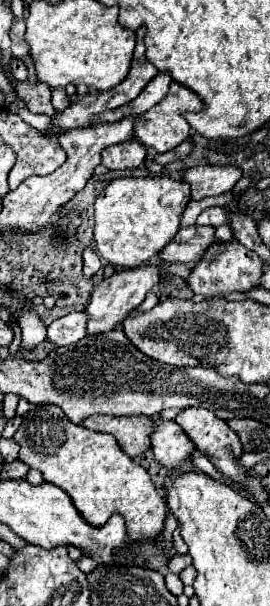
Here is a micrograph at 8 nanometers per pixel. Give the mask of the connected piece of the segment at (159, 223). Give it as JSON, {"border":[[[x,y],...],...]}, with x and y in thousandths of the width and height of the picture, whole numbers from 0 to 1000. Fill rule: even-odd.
{"border":[[[619,290],[411,297],[352,333],[352,409],[367,422],[433,442],[500,442],[567,429],[670,376],[670,353],[700,330],[700,304]]]}

